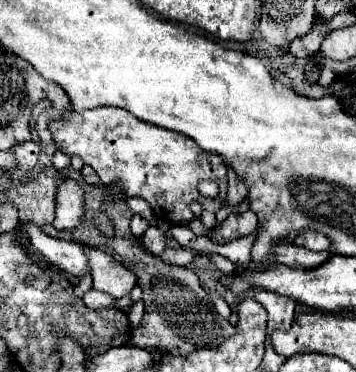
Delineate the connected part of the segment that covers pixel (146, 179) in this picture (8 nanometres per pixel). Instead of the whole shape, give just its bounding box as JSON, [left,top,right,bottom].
[48,107,226,229]

